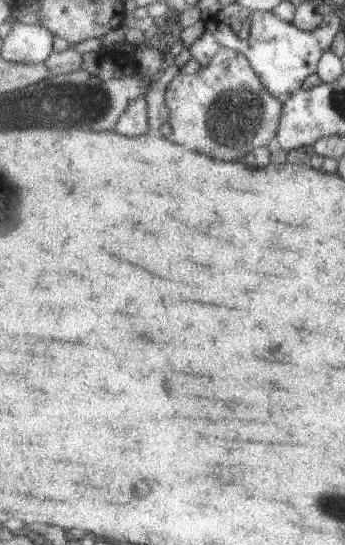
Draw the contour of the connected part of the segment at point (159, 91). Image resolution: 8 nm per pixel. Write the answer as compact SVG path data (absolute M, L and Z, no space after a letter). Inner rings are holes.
M168 60L156 82L149 87L149 91L145 96L152 132L158 132L158 128L162 124L169 122L170 111L166 98L167 86L173 78L176 78L179 73L178 69L172 61Z

